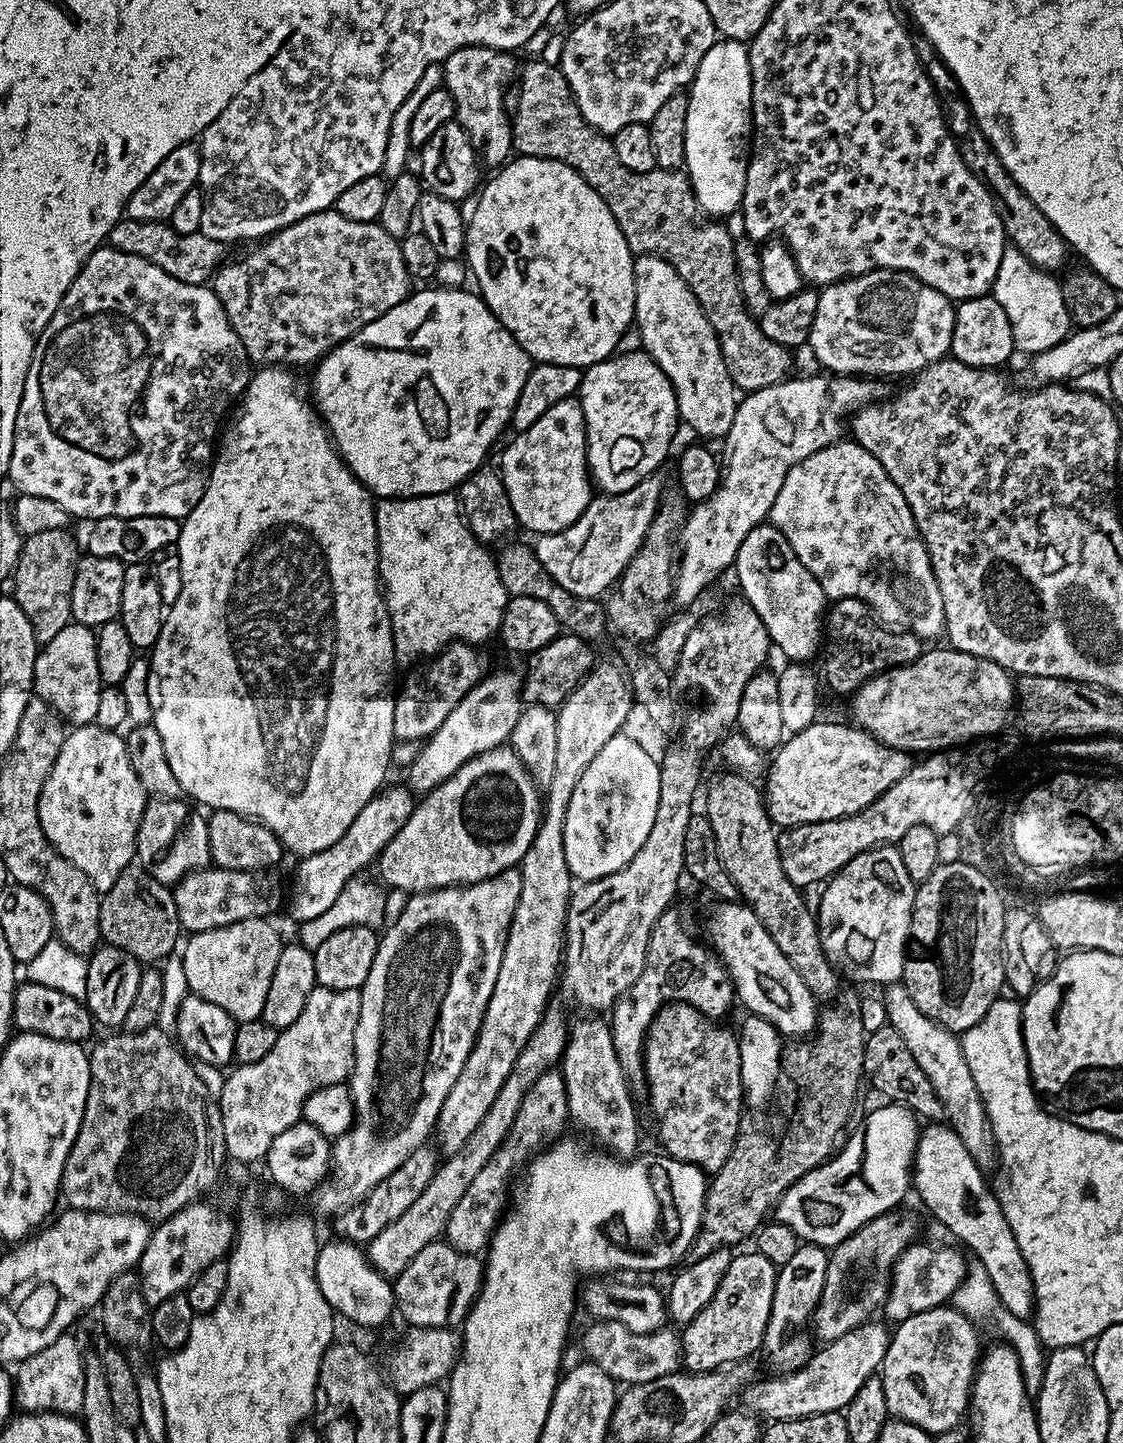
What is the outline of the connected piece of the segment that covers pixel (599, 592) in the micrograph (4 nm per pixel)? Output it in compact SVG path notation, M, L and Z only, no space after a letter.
M653 474L625 492L597 495L578 522L561 532L543 533L537 539L540 541L534 544L534 551L538 562L542 562L546 574L550 574L558 586L570 590L570 594L581 598L603 597L623 576L636 551L644 545L665 491L663 478Z

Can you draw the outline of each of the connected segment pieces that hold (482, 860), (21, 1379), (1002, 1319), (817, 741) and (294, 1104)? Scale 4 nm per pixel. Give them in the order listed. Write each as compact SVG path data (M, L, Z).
M511 746L492 748L463 764L449 780L439 788L433 788L415 805L409 820L379 854L379 879L389 889L404 894L488 880L499 872L519 865L526 850L530 850L530 842L540 825L541 815L542 796L538 785L532 781L531 774L525 770L516 751Z
M72 1334L60 1336L46 1350L38 1350L30 1358L21 1360L14 1372L14 1400L24 1410L47 1410L65 1414L79 1413L82 1406L85 1353L80 1353Z
M971 1257L966 1264L966 1275L964 1281L959 1284L958 1289L949 1299L949 1305L962 1313L972 1323L980 1326L992 1320L998 1328L1005 1343L1011 1345L1018 1354L1020 1368L1023 1371L1024 1385L1026 1386L1029 1395L1037 1395L1043 1382L1043 1374L1045 1373L1046 1352L1037 1336L1037 1332L1029 1321L1020 1320L1016 1316L1006 1312L1001 1304L1001 1300L994 1290L993 1283L990 1282L989 1275L986 1271L986 1266L983 1265L980 1259Z
M812 723L801 732L789 735L775 749L776 757L773 760L771 757L770 767L767 769L768 792L766 788L766 807L773 824L787 830L797 828L800 824L855 816L864 808L870 807L891 784L904 776L906 768L905 765L900 765L901 753L897 749L887 748L881 740L875 740L863 728L849 724Z
M317 987L310 994L302 1014L289 1028L280 1032L274 1050L262 1058L262 1062L233 1067L225 1077L217 1099L220 1121L223 1126L225 1151L233 1161L248 1166L251 1160L263 1161L270 1150L270 1142L290 1126L301 1123L304 1100L320 1088L331 1084L344 1084L352 1074L354 1062L354 1034L360 1017L360 993L357 990L330 990Z

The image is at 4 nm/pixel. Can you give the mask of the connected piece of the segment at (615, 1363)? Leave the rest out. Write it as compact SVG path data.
M613 1320L592 1322L584 1332L584 1352L588 1355L585 1357L621 1385L654 1382L654 1378L668 1376L682 1364L682 1340L671 1330L671 1327L665 1326L658 1332L634 1334L634 1330L626 1330L626 1326Z

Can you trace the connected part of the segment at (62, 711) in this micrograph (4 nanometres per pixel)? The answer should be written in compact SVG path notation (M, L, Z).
M73 622L50 638L50 642L36 653L32 686L35 695L50 705L69 725L93 723L98 714L98 694L102 687L95 631L85 624Z

